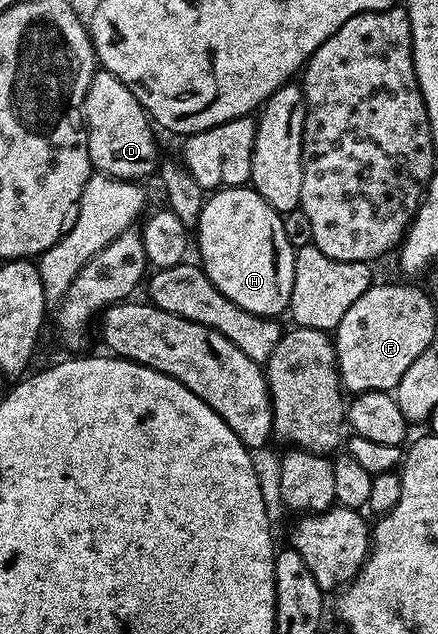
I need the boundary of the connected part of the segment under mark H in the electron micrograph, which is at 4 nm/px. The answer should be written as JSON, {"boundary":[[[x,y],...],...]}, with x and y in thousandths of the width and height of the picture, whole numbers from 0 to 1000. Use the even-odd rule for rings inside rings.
{"boundary":[[[516,293],[477,304],[443,361],[443,388],[457,393],[452,413],[466,434],[543,486],[591,502],[630,502],[660,487],[676,396],[653,379],[646,342],[582,297]]]}

